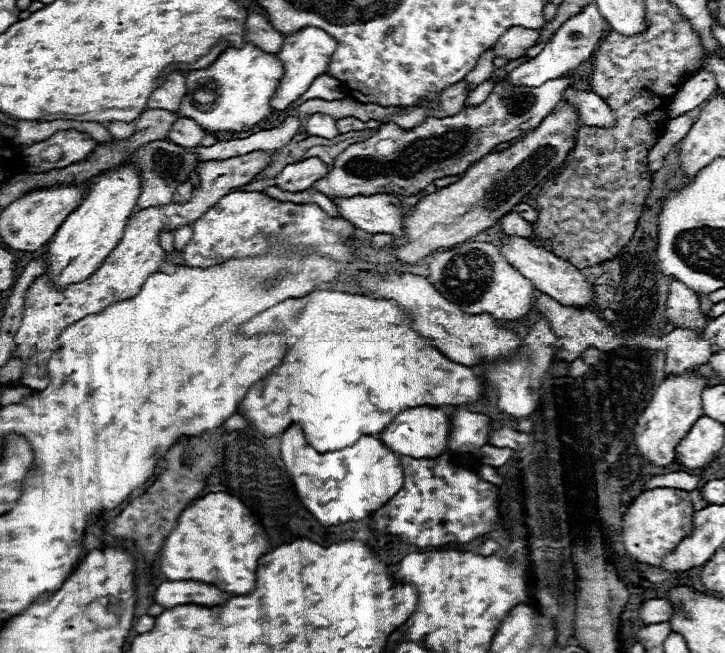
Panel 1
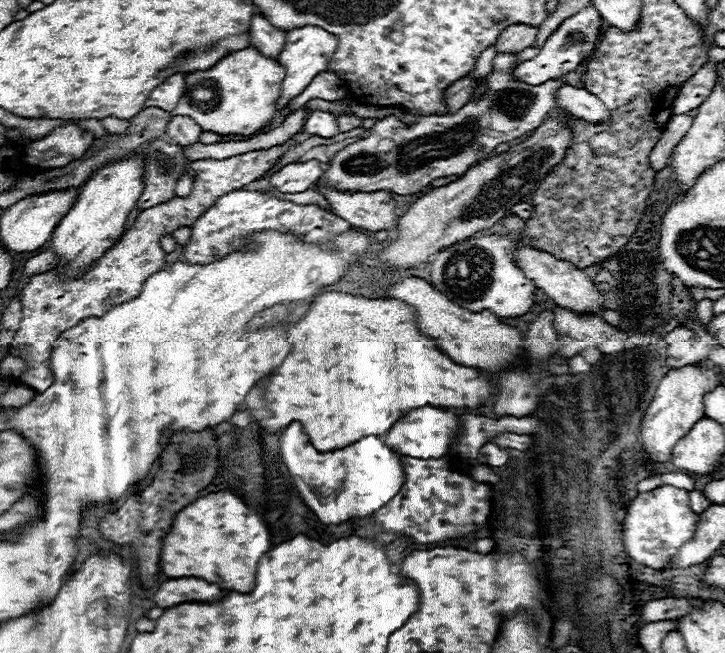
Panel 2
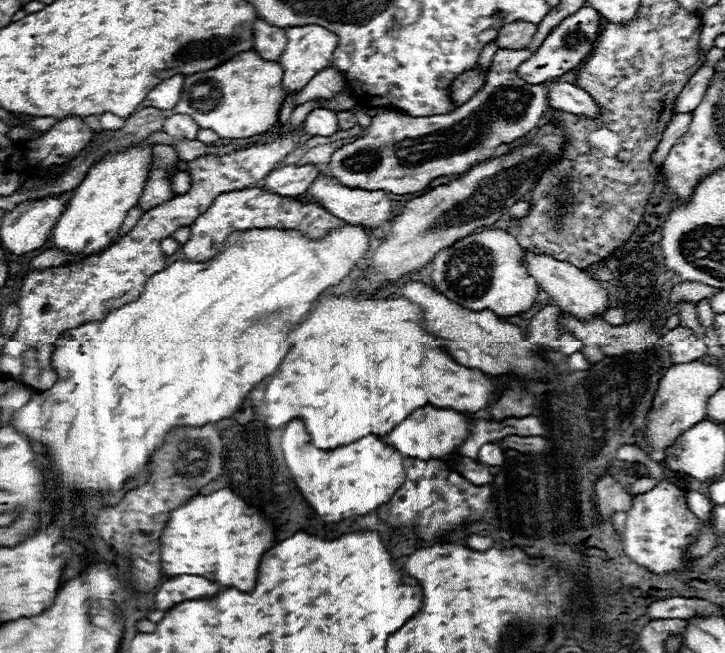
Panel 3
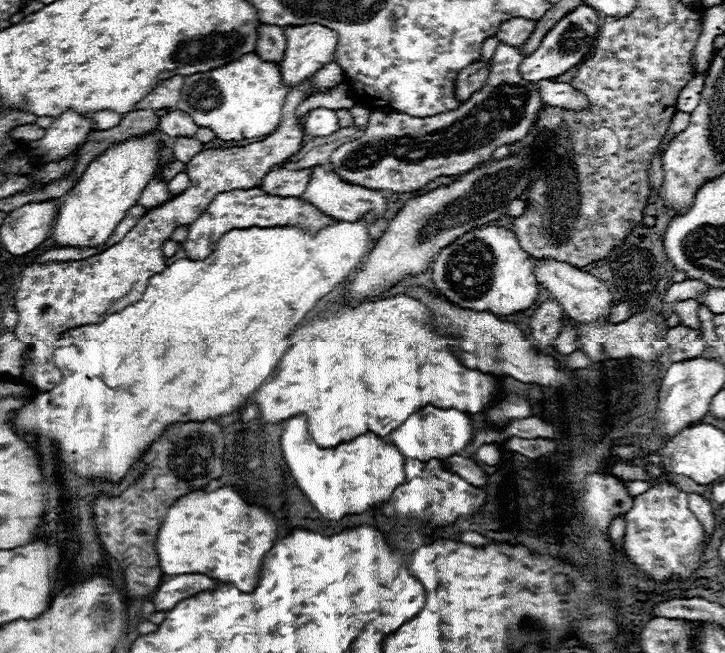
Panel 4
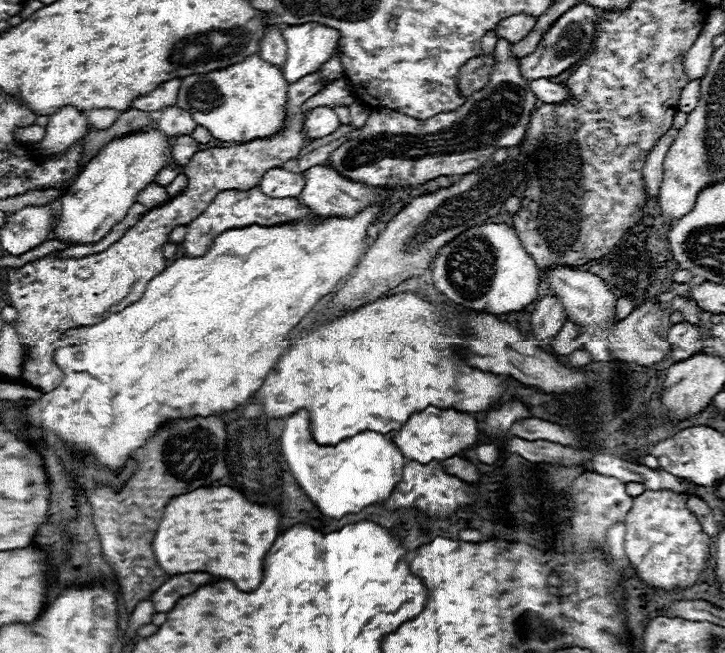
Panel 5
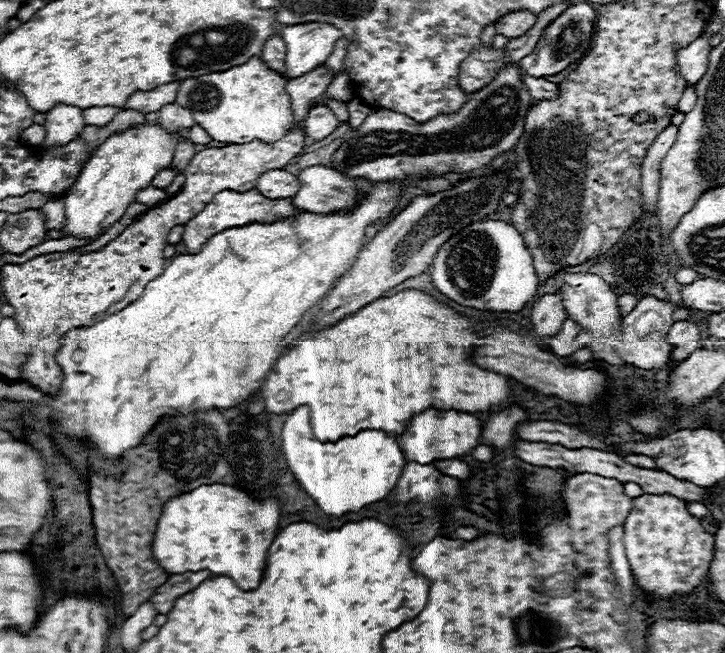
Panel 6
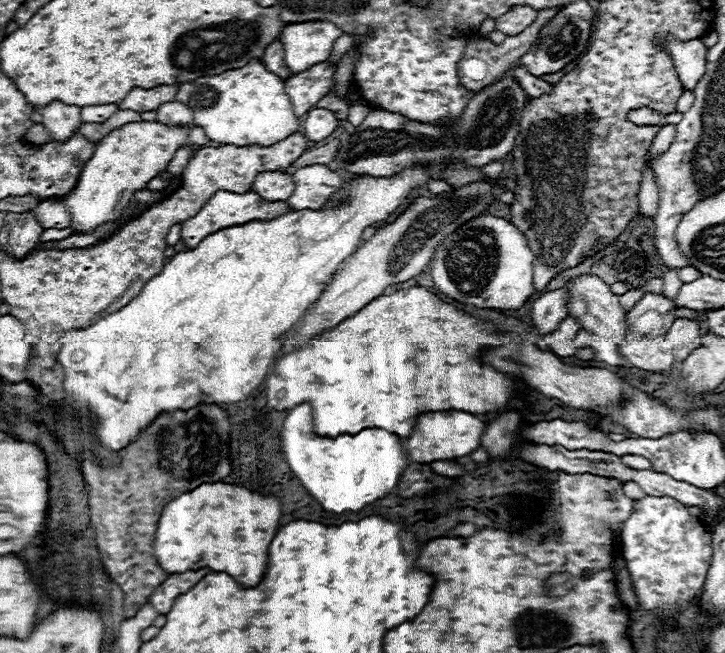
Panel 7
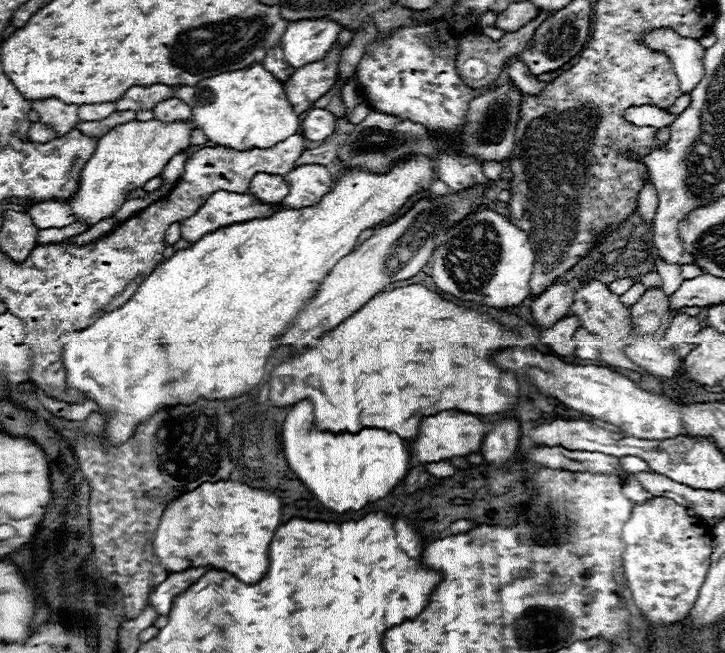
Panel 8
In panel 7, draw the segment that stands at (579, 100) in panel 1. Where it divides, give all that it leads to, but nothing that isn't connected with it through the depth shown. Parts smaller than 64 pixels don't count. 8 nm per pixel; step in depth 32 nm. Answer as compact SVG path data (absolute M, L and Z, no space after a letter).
M520 64L514 68L514 76L518 78L520 86L522 86L532 98L540 98L540 96L552 92L552 84L550 84L550 82L540 80L540 78L534 78L534 76L528 74L528 70L526 70L524 66L520 66Z

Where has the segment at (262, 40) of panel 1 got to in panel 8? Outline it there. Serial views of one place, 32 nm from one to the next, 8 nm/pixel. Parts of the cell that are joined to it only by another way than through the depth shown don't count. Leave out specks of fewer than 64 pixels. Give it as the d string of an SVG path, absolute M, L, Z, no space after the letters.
M274 46L266 52L264 60L262 60L262 66L272 72L280 82L286 82L294 70L290 70L290 66L286 64L284 60L284 52L282 52L282 46Z

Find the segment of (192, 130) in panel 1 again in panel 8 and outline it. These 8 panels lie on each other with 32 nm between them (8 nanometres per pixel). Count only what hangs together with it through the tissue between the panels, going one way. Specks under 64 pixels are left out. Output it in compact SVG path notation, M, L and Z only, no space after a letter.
M170 98L166 102L160 102L154 108L154 116L156 116L156 120L162 120L162 122L178 122L178 120L190 122L192 110L190 110L190 106L186 106L178 98Z

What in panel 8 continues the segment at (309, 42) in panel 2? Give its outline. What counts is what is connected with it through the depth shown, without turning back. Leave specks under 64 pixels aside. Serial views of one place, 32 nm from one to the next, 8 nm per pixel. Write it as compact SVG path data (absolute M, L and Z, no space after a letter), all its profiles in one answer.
M326 18L290 22L282 34L282 50L286 62L298 70L310 62L322 60L338 40L340 26Z

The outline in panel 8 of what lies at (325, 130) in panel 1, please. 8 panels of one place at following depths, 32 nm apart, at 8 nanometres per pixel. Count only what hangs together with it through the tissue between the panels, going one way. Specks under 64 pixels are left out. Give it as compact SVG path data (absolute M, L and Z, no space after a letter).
M324 108L308 110L302 122L302 134L312 142L326 140L334 132L334 128L336 128L336 116Z

